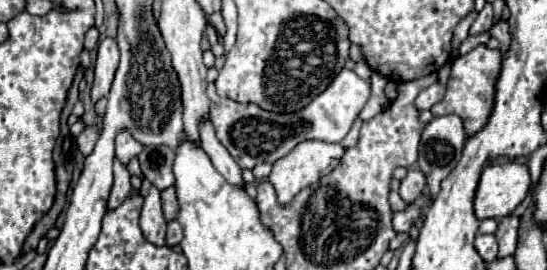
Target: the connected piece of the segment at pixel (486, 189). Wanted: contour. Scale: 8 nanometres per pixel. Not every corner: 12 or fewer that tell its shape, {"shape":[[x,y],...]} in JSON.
{"shape":[[526,165],[486,167],[476,187],[480,221],[510,215],[524,201]]}

